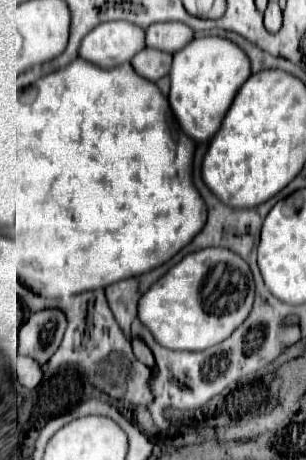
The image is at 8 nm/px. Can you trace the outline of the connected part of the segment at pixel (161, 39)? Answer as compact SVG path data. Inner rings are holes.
M157 22L145 30L145 44L163 52L177 52L193 40L193 30L183 22Z

